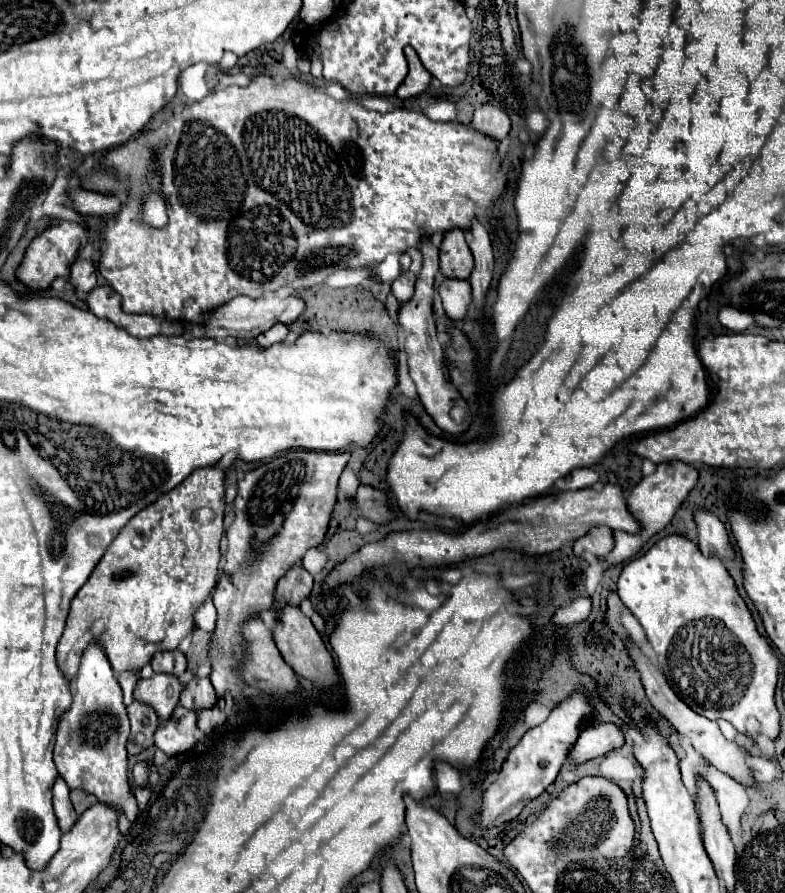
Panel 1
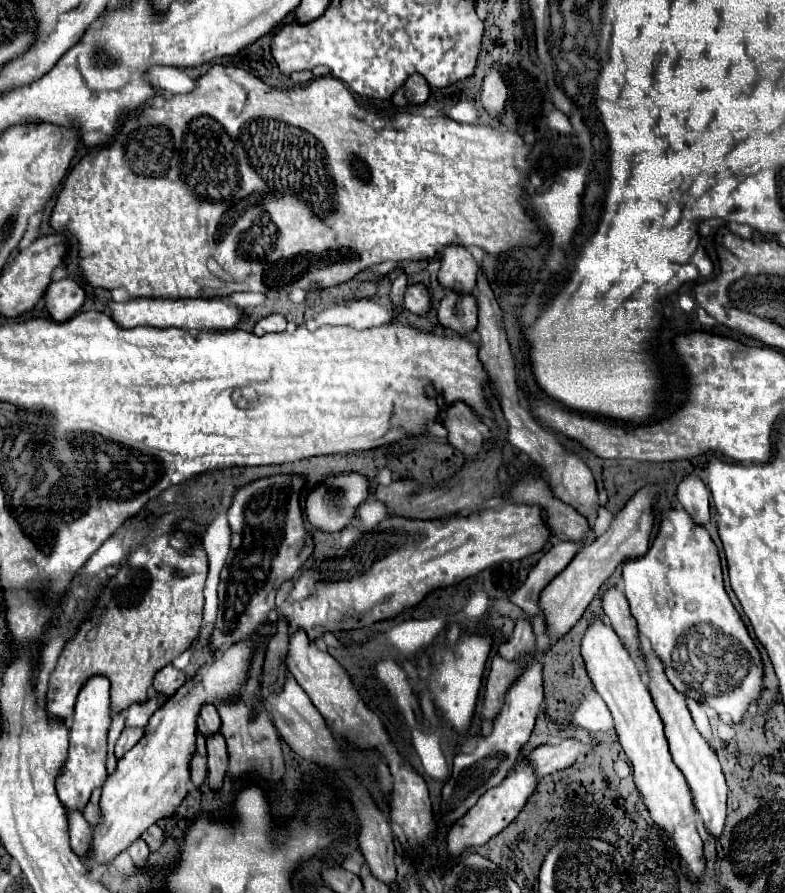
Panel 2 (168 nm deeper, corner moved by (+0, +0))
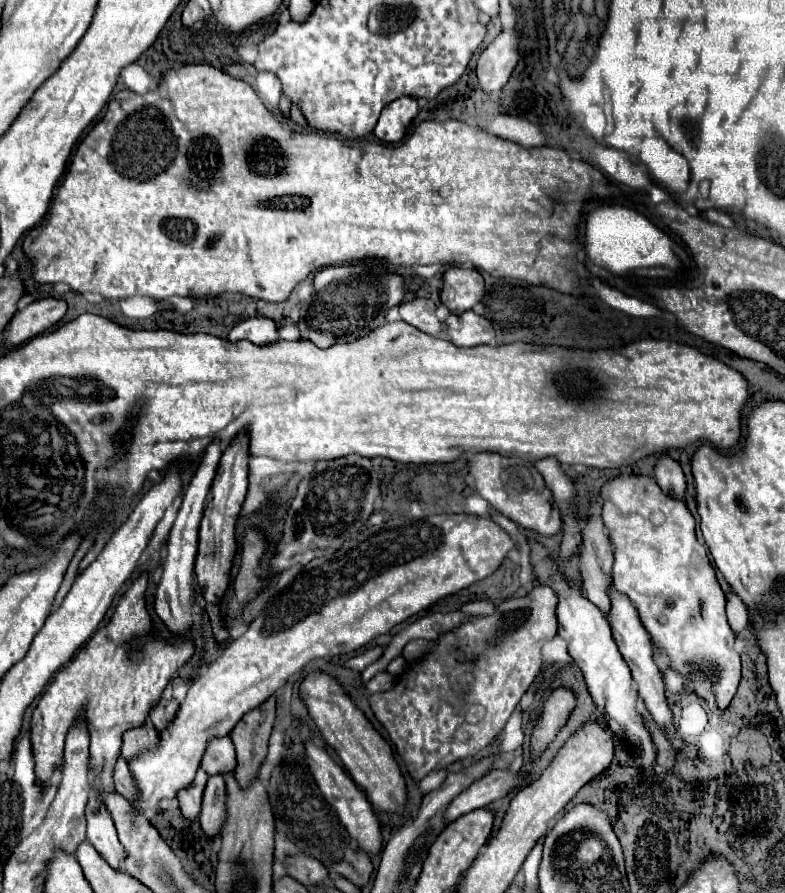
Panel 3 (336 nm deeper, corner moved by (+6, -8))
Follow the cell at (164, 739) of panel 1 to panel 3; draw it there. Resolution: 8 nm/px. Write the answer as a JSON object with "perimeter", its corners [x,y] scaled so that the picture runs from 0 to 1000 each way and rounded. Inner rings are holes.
{"perimeter":[[[252,862],[247,876],[245,876],[239,882],[229,885],[229,891],[227,891],[227,896],[229,896],[229,907],[232,907],[232,912],[234,912],[237,916],[242,916],[242,918],[250,918],[252,912],[255,912],[257,887],[260,887],[262,873],[265,873],[265,867],[262,867],[260,862]]]}

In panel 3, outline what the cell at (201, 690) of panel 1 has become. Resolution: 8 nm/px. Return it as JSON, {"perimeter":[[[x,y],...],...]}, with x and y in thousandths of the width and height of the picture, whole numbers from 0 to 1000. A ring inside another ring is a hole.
{"perimeter":[[[293,824],[283,826],[268,826],[262,842],[257,847],[255,858],[270,869],[270,867],[285,867],[301,860],[301,842]]]}

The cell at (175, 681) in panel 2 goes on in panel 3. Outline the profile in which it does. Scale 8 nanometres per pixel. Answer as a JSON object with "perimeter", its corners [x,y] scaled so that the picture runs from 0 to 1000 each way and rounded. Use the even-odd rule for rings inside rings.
{"perimeter":[[[204,782],[196,791],[194,791],[194,795],[191,795],[191,806],[194,806],[194,811],[201,815],[201,820],[204,820],[204,815],[209,815],[209,811],[214,811],[214,806],[219,806],[219,802],[224,800],[224,782],[217,782],[217,784],[211,784],[211,782]]]}

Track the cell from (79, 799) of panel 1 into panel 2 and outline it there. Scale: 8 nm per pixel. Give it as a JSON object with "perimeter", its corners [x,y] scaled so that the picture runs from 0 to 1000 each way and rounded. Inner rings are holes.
{"perimeter":[[[127,882],[117,887],[117,894],[115,894],[112,903],[110,903],[110,905],[107,905],[107,909],[104,909],[104,912],[107,912],[107,916],[112,918],[112,923],[117,923],[117,925],[120,925],[120,923],[125,923],[125,898],[127,898],[127,887],[130,887]]]}

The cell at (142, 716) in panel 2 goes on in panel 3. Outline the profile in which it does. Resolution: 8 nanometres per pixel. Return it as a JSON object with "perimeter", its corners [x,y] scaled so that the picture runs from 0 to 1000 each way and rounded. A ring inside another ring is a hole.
{"perimeter":[[[191,806],[176,815],[161,817],[158,833],[155,833],[155,847],[161,849],[161,853],[168,851],[168,847],[173,847],[178,838],[189,838],[189,833],[199,833],[199,824],[201,824],[201,817],[191,811]]]}

